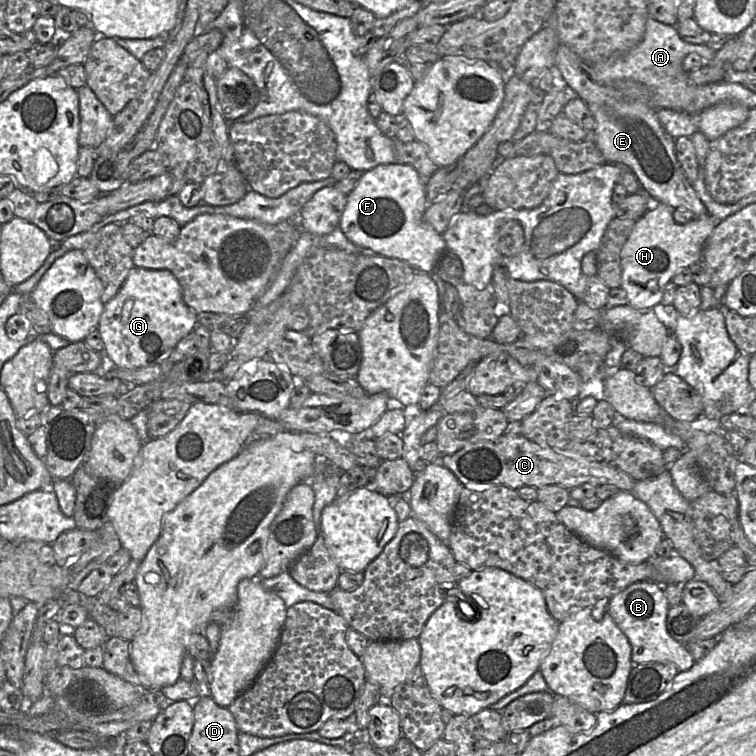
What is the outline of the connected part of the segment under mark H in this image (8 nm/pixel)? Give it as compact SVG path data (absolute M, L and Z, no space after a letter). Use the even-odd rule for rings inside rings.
M652 200L651 208L636 221L621 250L621 288L626 291L628 305L636 309L653 308L661 302L664 287L669 281L672 281L673 276L679 270L689 268L693 263L702 259L705 243L718 223L718 220L707 213L695 217L686 224L678 224L673 218L673 210L674 208L669 205L660 202L653 202ZM651 280L655 280L658 283L659 290L653 292L644 287Z

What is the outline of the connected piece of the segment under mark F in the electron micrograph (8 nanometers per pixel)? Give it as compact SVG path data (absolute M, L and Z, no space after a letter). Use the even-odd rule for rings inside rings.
M381 164L364 172L357 186L347 195L338 227L354 245L368 248L378 255L405 261L415 271L432 273L447 248L442 234L437 233L424 218L430 203L425 194L424 183L425 180L408 164Z

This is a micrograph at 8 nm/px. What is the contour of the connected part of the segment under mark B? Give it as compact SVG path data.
M652 581L635 582L610 599L605 611L627 637L634 665L648 662L673 663L679 672L687 671L694 665L695 660L687 645L675 640L667 630L669 608L663 587Z

